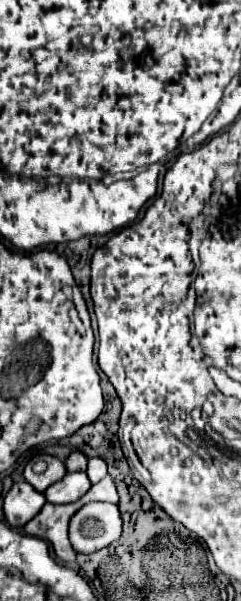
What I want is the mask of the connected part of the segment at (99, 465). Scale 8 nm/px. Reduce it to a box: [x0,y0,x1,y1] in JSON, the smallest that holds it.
[87,458,107,484]

